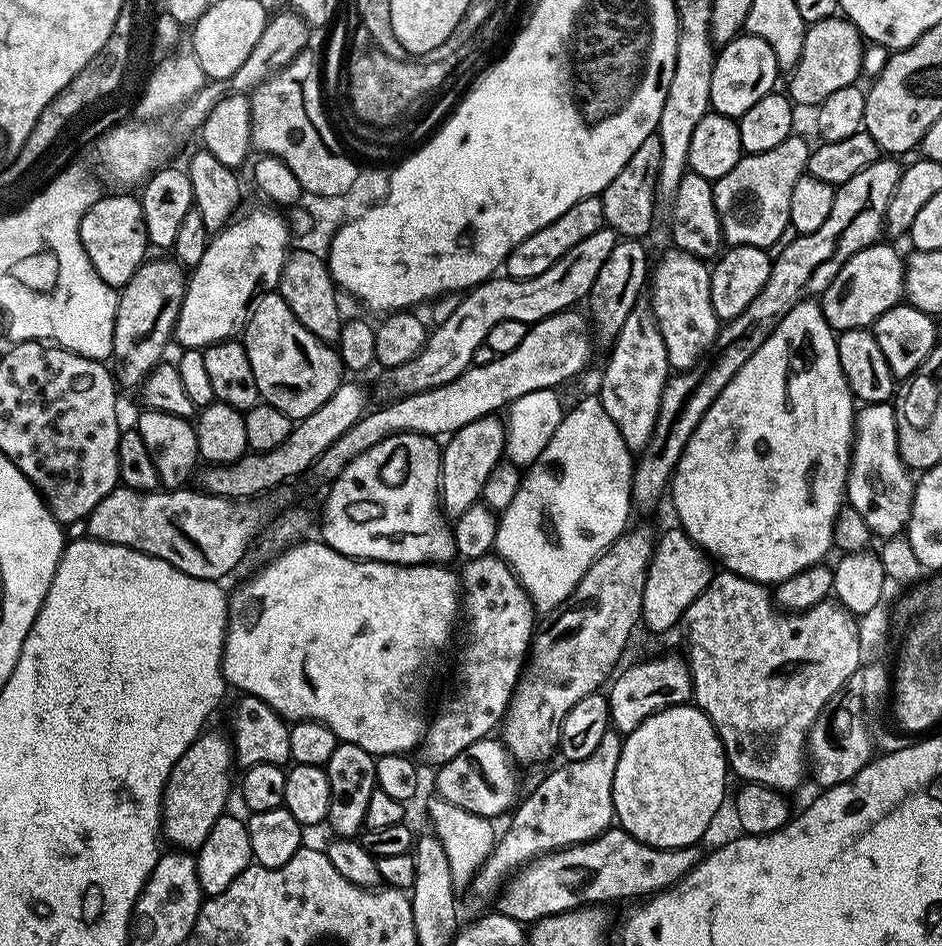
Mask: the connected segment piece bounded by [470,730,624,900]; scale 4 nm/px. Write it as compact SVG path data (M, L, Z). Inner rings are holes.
M609 730L602 734L598 750L594 750L590 758L561 763L561 768L542 777L537 782L536 789L515 805L508 829L499 833L492 852L477 869L471 881L470 892L480 900L488 900L491 896L492 899L499 897L505 881L525 864L560 848L584 844L613 827L614 770L618 770L618 758L622 754L623 745L621 733Z

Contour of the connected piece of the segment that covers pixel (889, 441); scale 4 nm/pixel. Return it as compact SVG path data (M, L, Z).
M891 403L864 404L856 413L852 437L852 459L848 462L847 503L862 514L873 537L901 535L912 516L916 489L909 469L900 457L900 439L896 433L896 409Z

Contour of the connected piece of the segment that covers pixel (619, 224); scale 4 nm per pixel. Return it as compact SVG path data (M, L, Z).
M652 135L630 154L630 162L622 166L618 178L606 186L606 190L600 196L602 210L604 211L604 222L607 227L616 231L620 238L644 238L651 230L652 223L656 220L656 200L658 193L656 183L658 182L658 170L662 166L662 142L659 135Z

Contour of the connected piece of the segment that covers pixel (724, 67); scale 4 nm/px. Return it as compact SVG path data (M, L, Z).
M747 34L736 36L717 51L714 74L710 74L711 111L739 118L750 110L750 106L754 106L754 102L773 92L777 87L776 75L781 75L781 72L770 42L762 42L762 38Z

